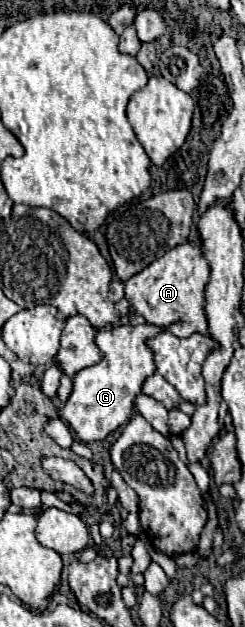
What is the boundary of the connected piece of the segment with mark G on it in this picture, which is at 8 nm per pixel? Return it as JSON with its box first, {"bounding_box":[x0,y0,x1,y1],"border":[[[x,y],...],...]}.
{"bounding_box":[60,324,164,444],"border":[[[124,324],[112,330],[98,332],[96,346],[102,350],[102,360],[94,366],[82,368],[74,376],[72,394],[60,412],[60,416],[72,426],[72,430],[82,442],[88,444],[104,440],[110,432],[130,420],[134,412],[134,400],[142,392],[144,380],[156,372],[154,354],[148,346],[148,340],[160,332],[164,332],[164,328],[154,324]]]}

